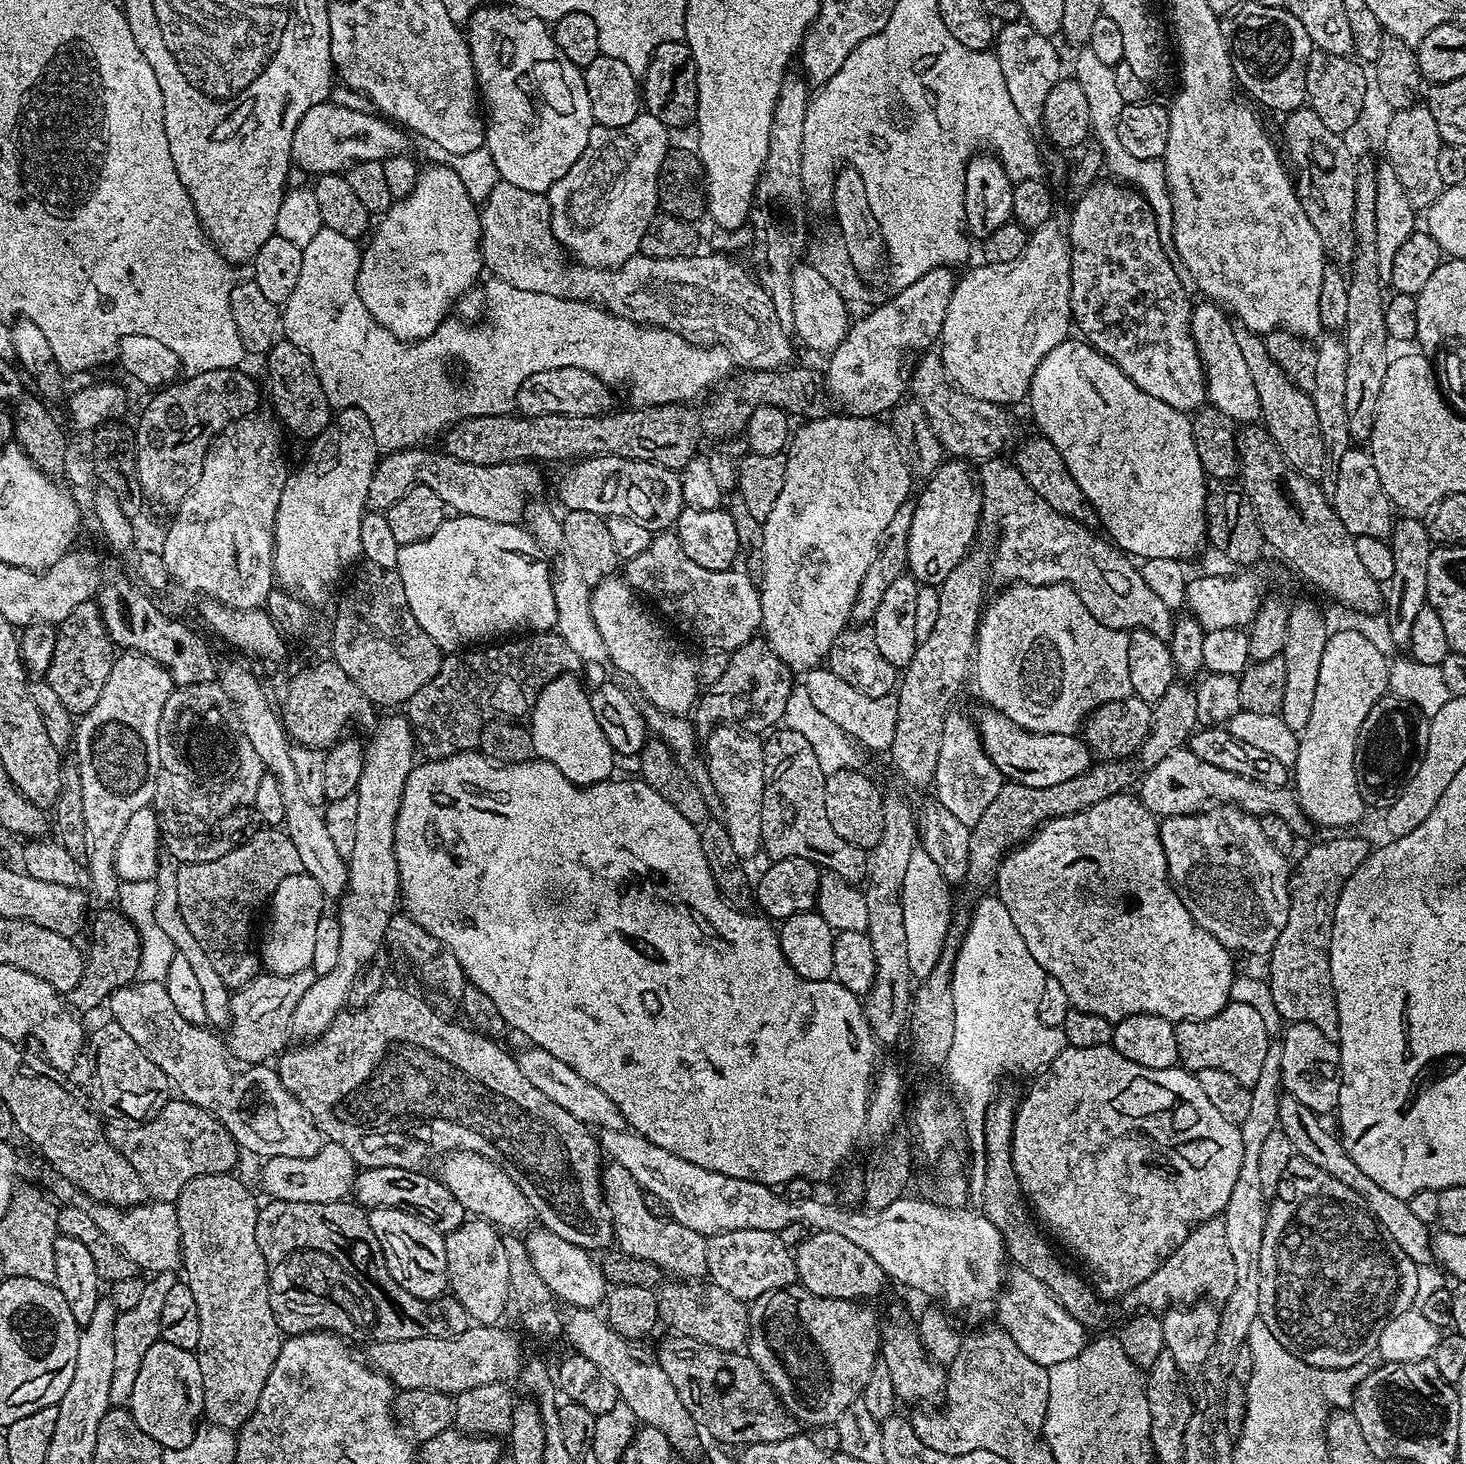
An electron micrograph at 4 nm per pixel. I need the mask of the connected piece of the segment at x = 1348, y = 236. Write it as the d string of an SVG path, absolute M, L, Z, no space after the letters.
M1295 108L1293 112L1287 113L1283 120L1283 151L1294 177L1296 197L1300 200L1302 210L1306 210L1306 218L1310 218L1314 230L1318 230L1318 238L1322 238L1327 259L1340 266L1351 265L1358 247L1354 226L1357 157L1347 150L1343 135L1330 130L1330 126L1326 126L1326 122L1322 122L1322 118L1318 118L1312 108Z

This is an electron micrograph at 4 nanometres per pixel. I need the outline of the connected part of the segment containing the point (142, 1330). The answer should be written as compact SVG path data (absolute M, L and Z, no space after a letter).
M175 1271L155 1273L145 1283L142 1299L132 1309L117 1315L114 1326L114 1378L110 1381L110 1398L113 1405L124 1406L131 1401L138 1370L142 1370L142 1358L146 1358L146 1350L150 1350L150 1346L154 1346L160 1339L162 1306L166 1293L178 1282L176 1275Z

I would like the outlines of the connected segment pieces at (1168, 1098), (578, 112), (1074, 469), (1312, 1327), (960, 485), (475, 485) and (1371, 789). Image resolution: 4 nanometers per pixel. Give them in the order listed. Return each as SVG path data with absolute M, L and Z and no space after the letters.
M1111 1044L1064 1048L1062 1054L1058 1054L1058 1058L1054 1058L1054 1062L1050 1062L1032 1082L1032 1089L1015 1109L1016 1121L1012 1131L1012 1165L1020 1189L1024 1192L1024 1199L1028 1201L1031 1211L1045 1225L1048 1223L1052 1227L1051 1235L1057 1241L1060 1239L1066 1247L1073 1248L1084 1259L1085 1266L1092 1271L1090 1283L1101 1297L1131 1293L1142 1282L1146 1282L1154 1270L1160 1268L1161 1262L1174 1249L1182 1246L1193 1228L1205 1224L1207 1220L1215 1220L1223 1213L1226 1202L1230 1202L1238 1170L1242 1170L1242 1134L1239 1127L1226 1122L1226 1118L1218 1114L1218 1109L1206 1099L1202 1086L1198 1086L1195 1075L1187 1068L1177 1066L1166 1070L1150 1070L1146 1066L1138 1066L1138 1062L1130 1062L1130 1058L1122 1058L1122 1054L1118 1054Z
M477 8L466 21L466 35L478 92L486 109L486 147L497 166L495 175L510 182L510 186L547 194L554 182L578 162L586 142L590 142L594 121L583 71L558 50L551 27L545 21L518 8Z
M1080 338L1062 341L1058 346L1054 346L1054 350L1050 350L1050 354L1046 354L1046 358L1042 358L1042 362L1038 362L1038 370L1034 370L1034 378L1028 387L1026 404L1032 407L1032 420L1040 427L1037 428L1039 435L1050 441L1058 450L1058 454L1062 454L1062 462L1066 462L1066 470L1070 470L1070 474L1074 476L1078 490L1082 490L1082 494L1092 505L1093 513L1098 520L1100 516L1101 522L1104 523L1103 531L1121 552L1132 558L1140 556L1141 561L1150 558L1174 558L1181 562L1188 562L1191 556L1199 554L1200 547L1205 547L1208 539L1208 519L1204 513L1204 507L1208 488L1202 462L1198 462L1198 452L1194 450L1192 420L1185 413L1179 412L1174 406L1166 406L1166 402L1152 397L1151 394L1138 390L1138 386L1134 386L1134 382L1130 382L1130 378L1122 374L1122 370L1114 361L1106 359L1101 352L1097 352L1091 344Z
M1292 1155L1286 1166L1286 1174L1282 1174L1282 1182L1278 1182L1276 1195L1271 1197L1266 1218L1266 1230L1262 1234L1262 1258L1260 1259L1260 1281L1258 1282L1258 1319L1270 1326L1270 1334L1290 1350L1302 1362L1315 1368L1352 1368L1354 1362L1369 1359L1376 1352L1378 1342L1382 1338L1382 1330L1390 1326L1398 1314L1409 1311L1417 1303L1420 1292L1420 1276L1418 1266L1406 1256L1405 1251L1394 1242L1390 1234L1381 1226L1374 1213L1367 1208L1366 1202L1350 1186L1338 1182L1326 1170L1320 1170L1314 1162L1298 1155Z
M960 458L945 459L943 464L927 481L928 484L919 492L914 500L914 520L910 522L910 540L908 542L907 571L920 584L938 586L962 562L962 558L973 547L972 539L976 536L976 526L982 522L982 501L980 499L980 485L977 477L968 468L969 465Z
M428 446L404 448L379 457L368 491L368 508L387 510L406 494L408 488L421 484L430 486L430 490L434 490L453 513L486 518L499 524L515 524L523 521L523 516L525 519L528 495L540 484L540 472L535 466L532 462L474 465L449 456L444 450L431 452Z
M1385 694L1366 714L1362 731L1356 743L1358 761L1358 783L1365 805L1377 804L1380 810L1387 809L1406 790L1406 782L1418 774L1426 750L1428 734L1426 717L1409 700L1402 700L1395 694Z

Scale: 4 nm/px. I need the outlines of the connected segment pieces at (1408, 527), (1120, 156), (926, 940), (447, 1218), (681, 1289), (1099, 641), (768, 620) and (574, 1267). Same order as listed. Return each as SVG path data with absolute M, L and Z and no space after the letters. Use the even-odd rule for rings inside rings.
M1404 516L1397 519L1392 525L1390 543L1394 550L1394 574L1386 581L1386 612L1388 608L1388 636L1401 650L1407 649L1410 642L1410 630L1414 626L1414 617L1418 610L1428 603L1428 591L1426 590L1426 569L1430 567L1430 554L1433 550L1432 535L1428 533L1427 523L1423 519L1414 516Z
M1088 44L1077 49L1075 56L1074 72L1072 74L1085 92L1086 102L1090 111L1091 133L1094 135L1094 140L1096 136L1095 143L1104 153L1107 171L1112 171L1116 175L1113 177L1119 178L1121 181L1139 189L1149 204L1153 206L1167 205L1169 203L1168 182L1164 179L1163 163L1160 160L1139 160L1134 158L1130 154L1126 154L1122 142L1118 142L1117 122L1125 105L1119 96L1118 86L1115 84L1113 67L1103 64Z
M915 849L902 884L901 904L908 944L908 964L913 977L917 979L924 979L930 974L941 956L941 950L946 946L946 936L952 918L952 898L949 891L951 891L950 886L940 874L938 865L931 861L923 849ZM908 888L916 888L912 896L920 896L920 912L908 912ZM916 928L920 928L920 932L916 932Z
M378 1166L359 1171L354 1185L354 1200L361 1208L401 1208L404 1212L415 1212L429 1224L434 1224L441 1234L447 1234L461 1227L466 1221L462 1202L450 1194L443 1180L435 1175L427 1176L427 1171L398 1166Z
M667 1282L655 1289L660 1320L668 1323L677 1336L688 1336L706 1346L727 1352L741 1351L748 1342L749 1305L734 1298L730 1290L711 1282Z
M1014 584L1000 590L1000 593L993 598L992 601L987 601L986 607L983 609L979 621L979 627L976 629L976 645L974 647L974 680L976 676L976 688L980 691L980 696L985 701L983 702L987 707L1001 712L1010 718L1010 722L1014 722L1018 726L1022 726L1027 732L1070 732L1075 733L1077 729L1083 725L1084 721L1088 719L1088 715L1092 713L1098 706L1102 706L1106 702L1114 702L1121 700L1127 696L1132 695L1132 687L1130 686L1130 662L1128 661L1128 632L1122 628L1107 628L1102 626L1092 615L1090 610L1086 610L1086 606L1082 606L1082 598L1078 598L1078 594L1074 594L1074 590L1069 588L1067 584L1047 584L1046 586L1034 586L1033 584Z
M829 414L823 416L821 420L801 423L801 428L791 433L790 443L786 449L786 482L782 482L782 491L779 492L778 499L770 509L770 518L762 521L764 525L764 577L758 585L764 619L762 636L767 647L772 648L774 654L778 654L778 658L782 658L784 665L793 674L807 674L825 663L830 646L834 646L834 638L838 638L838 634L842 634L845 628L849 627L858 586L862 586L862 577L866 575L870 562L876 556L876 547L882 538L882 530L886 530L890 518L894 518L894 513L898 511L898 506L909 503L913 495L914 477L908 468L908 463L904 461L904 455L895 436L892 435L891 427L870 416L839 415Z
M537 1229L529 1237L527 1235L524 1241L534 1270L541 1275L542 1282L565 1305L572 1308L599 1309L606 1300L606 1281L600 1272L599 1263L595 1259L592 1261L593 1253L589 1249L574 1246L572 1242L559 1238L548 1229Z

